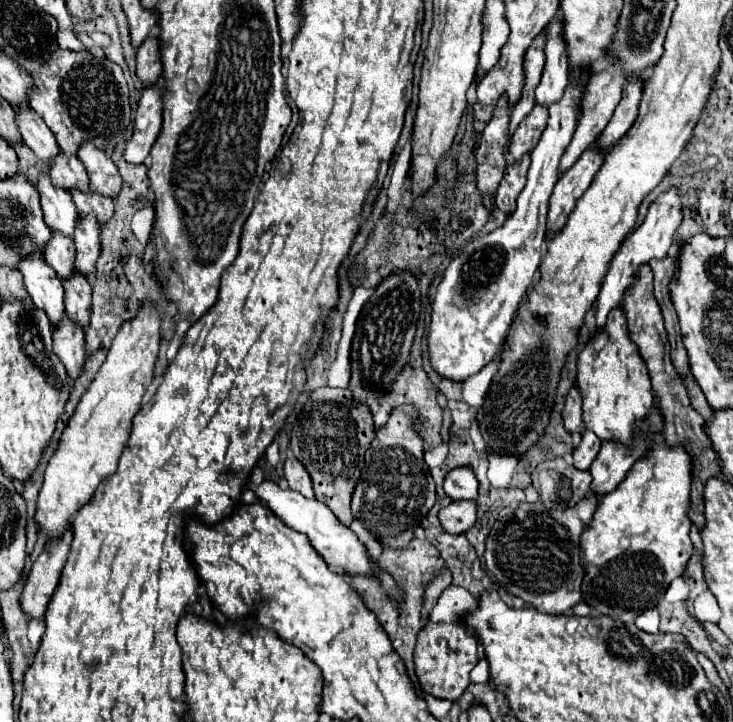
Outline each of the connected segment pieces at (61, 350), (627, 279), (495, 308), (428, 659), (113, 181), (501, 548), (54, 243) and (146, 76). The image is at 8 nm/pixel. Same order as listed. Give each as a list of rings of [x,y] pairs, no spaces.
[[[63,318],[63,324],[53,330],[53,350],[57,358],[63,362],[71,380],[77,380],[85,366],[85,334],[83,330],[69,320]]]
[[[671,186],[655,198],[655,202],[649,206],[649,212],[647,212],[643,224],[637,230],[633,230],[631,236],[627,236],[623,240],[621,248],[615,252],[613,260],[609,262],[609,270],[607,270],[607,276],[603,280],[603,286],[601,286],[601,292],[597,298],[597,328],[601,328],[605,324],[605,318],[611,312],[611,308],[621,304],[623,292],[627,286],[633,284],[637,268],[641,264],[649,262],[651,258],[663,258],[667,254],[667,250],[673,244],[673,234],[681,226],[681,220],[683,220],[683,194],[679,192],[677,186]]]
[[[585,78],[569,82],[563,100],[559,100],[559,104],[551,104],[549,122],[539,144],[531,152],[527,186],[517,198],[515,212],[501,228],[471,240],[471,244],[463,248],[463,252],[447,266],[443,274],[433,300],[429,356],[431,366],[445,378],[463,382],[493,360],[509,332],[523,296],[533,284],[533,276],[543,258],[549,198],[559,180],[561,156],[577,126],[577,102],[581,98],[583,84]]]
[[[427,622],[417,638],[415,648],[415,672],[421,682],[421,688],[437,698],[457,700],[469,686],[469,672],[479,662],[479,640],[473,632],[467,630],[463,622],[453,624],[435,624]]]
[[[83,144],[79,150],[79,160],[85,164],[87,174],[91,178],[91,190],[117,200],[121,192],[121,174],[111,158],[105,152],[97,150],[93,144]]]
[[[591,492],[567,510],[549,510],[543,502],[519,502],[517,506],[503,508],[487,538],[487,570],[509,594],[523,598],[529,606],[553,616],[569,614],[583,602],[581,582],[585,570],[581,566],[581,534],[591,524],[597,504],[599,496]]]
[[[53,232],[51,244],[47,244],[47,252],[43,252],[43,258],[57,272],[57,276],[61,280],[67,280],[75,274],[75,246],[73,246],[73,240],[67,240],[65,236],[55,236],[55,232]]]
[[[149,36],[137,50],[137,76],[145,86],[151,86],[159,80],[161,72],[161,42],[157,36]]]

